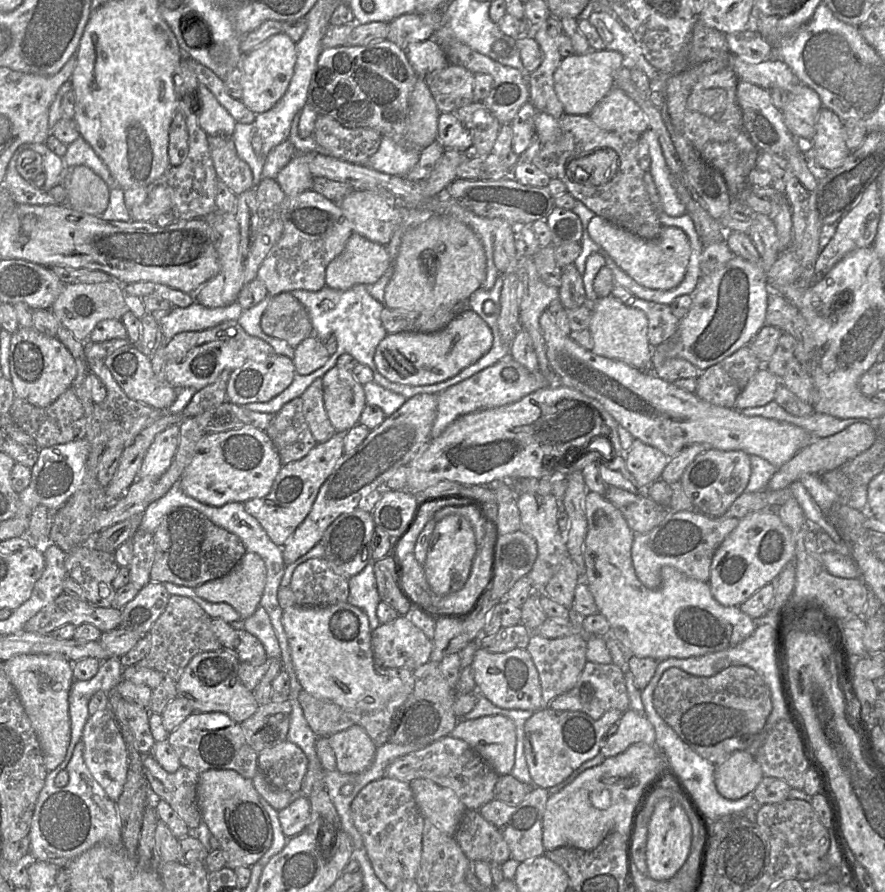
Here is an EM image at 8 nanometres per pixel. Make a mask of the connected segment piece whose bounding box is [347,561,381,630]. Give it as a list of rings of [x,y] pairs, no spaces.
[[[371,561],[360,573],[349,578],[347,598],[349,604],[366,613],[371,630],[380,625],[376,610],[381,599],[374,575],[374,563],[375,561]]]

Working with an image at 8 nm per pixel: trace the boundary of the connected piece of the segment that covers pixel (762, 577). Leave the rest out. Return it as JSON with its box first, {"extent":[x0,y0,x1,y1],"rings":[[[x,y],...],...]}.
{"extent":[709,512,795,606],"rings":[[[752,512],[739,520],[738,526],[716,550],[709,586],[712,596],[723,606],[739,606],[757,590],[771,583],[794,560],[795,542],[790,529],[776,512]]]}

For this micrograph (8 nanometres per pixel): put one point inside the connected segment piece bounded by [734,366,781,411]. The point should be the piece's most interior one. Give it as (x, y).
(760, 390)

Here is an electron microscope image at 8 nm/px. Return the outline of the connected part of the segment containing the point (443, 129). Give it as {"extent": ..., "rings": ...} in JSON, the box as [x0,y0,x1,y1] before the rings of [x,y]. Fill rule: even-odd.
{"extent":[437,113,473,152],"rings":[[[440,113],[437,140],[445,149],[455,149],[461,152],[473,150],[472,135],[455,113]]]}

